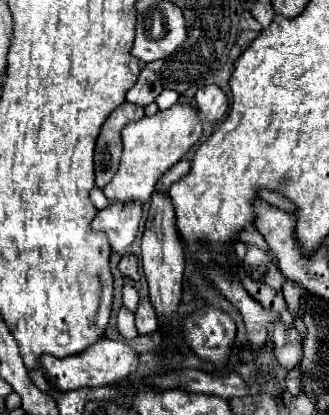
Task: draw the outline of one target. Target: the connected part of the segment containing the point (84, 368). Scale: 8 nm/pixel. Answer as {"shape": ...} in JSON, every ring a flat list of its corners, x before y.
{"shape":[[100,339,96,345,90,347,90,351,80,353,76,357,58,359,52,355,44,355,42,367,46,369,46,375,54,383,54,387,60,391,72,391,72,389,80,389,80,387,102,387,102,385,118,383,124,377,128,377,130,373,134,373,138,367,138,353,124,341]]}

